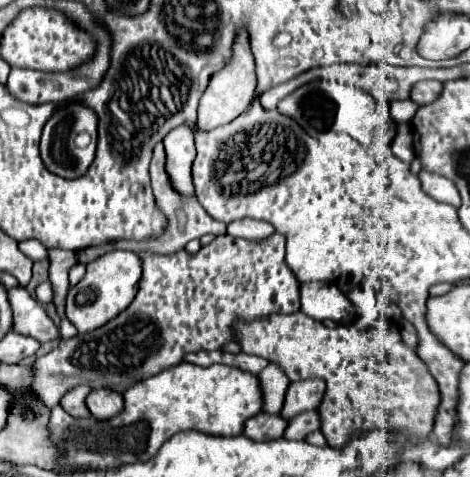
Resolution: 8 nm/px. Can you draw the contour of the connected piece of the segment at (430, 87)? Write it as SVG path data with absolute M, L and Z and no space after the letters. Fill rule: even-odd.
M424 80L412 86L410 92L410 100L414 100L416 104L428 104L432 102L438 94L442 92L442 84L438 80Z

